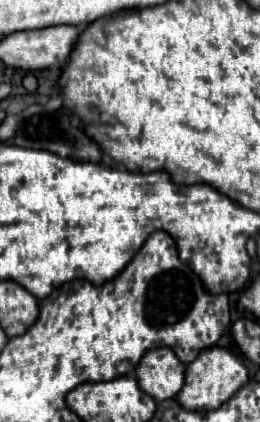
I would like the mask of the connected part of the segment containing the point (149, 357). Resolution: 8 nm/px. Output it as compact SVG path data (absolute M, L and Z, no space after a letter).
M153 348L143 354L135 368L139 388L155 400L175 398L185 382L185 366L175 358L173 350Z

